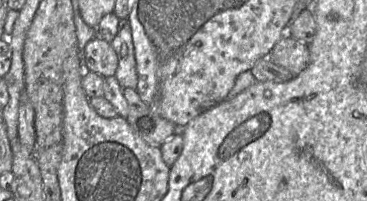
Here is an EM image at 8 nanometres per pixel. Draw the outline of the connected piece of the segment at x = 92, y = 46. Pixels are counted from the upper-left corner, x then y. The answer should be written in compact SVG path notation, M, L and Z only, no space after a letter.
M97 36L87 43L83 56L84 71L91 71L107 78L116 74L117 67L117 55L108 42Z

